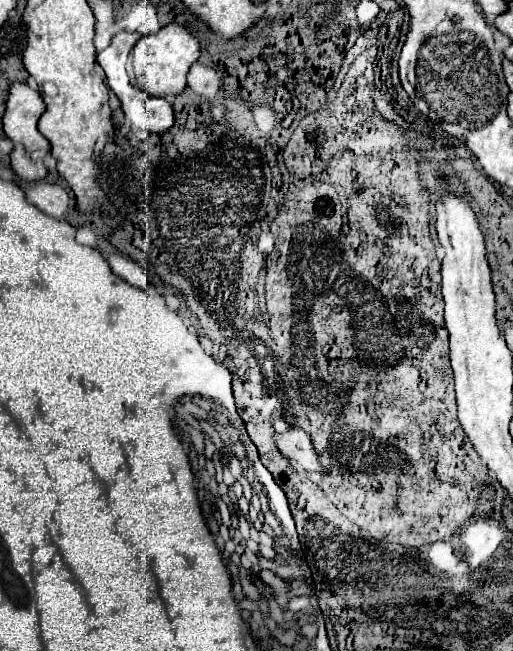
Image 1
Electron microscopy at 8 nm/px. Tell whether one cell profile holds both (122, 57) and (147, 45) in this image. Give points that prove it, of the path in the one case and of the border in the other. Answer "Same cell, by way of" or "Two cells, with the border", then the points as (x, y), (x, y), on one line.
Two cells, with the border (141, 35), (141, 38), (132, 48), (134, 82), (136, 82), (136, 86), (147, 90), (148, 94), (169, 99)

